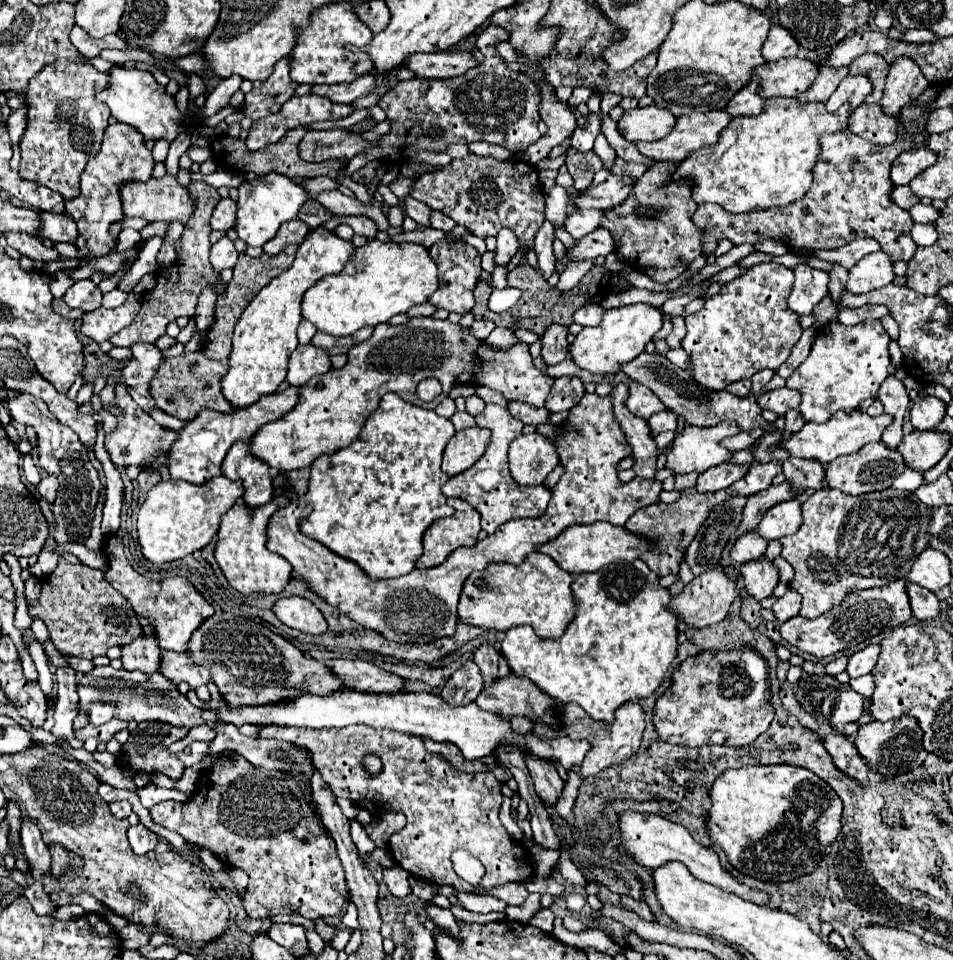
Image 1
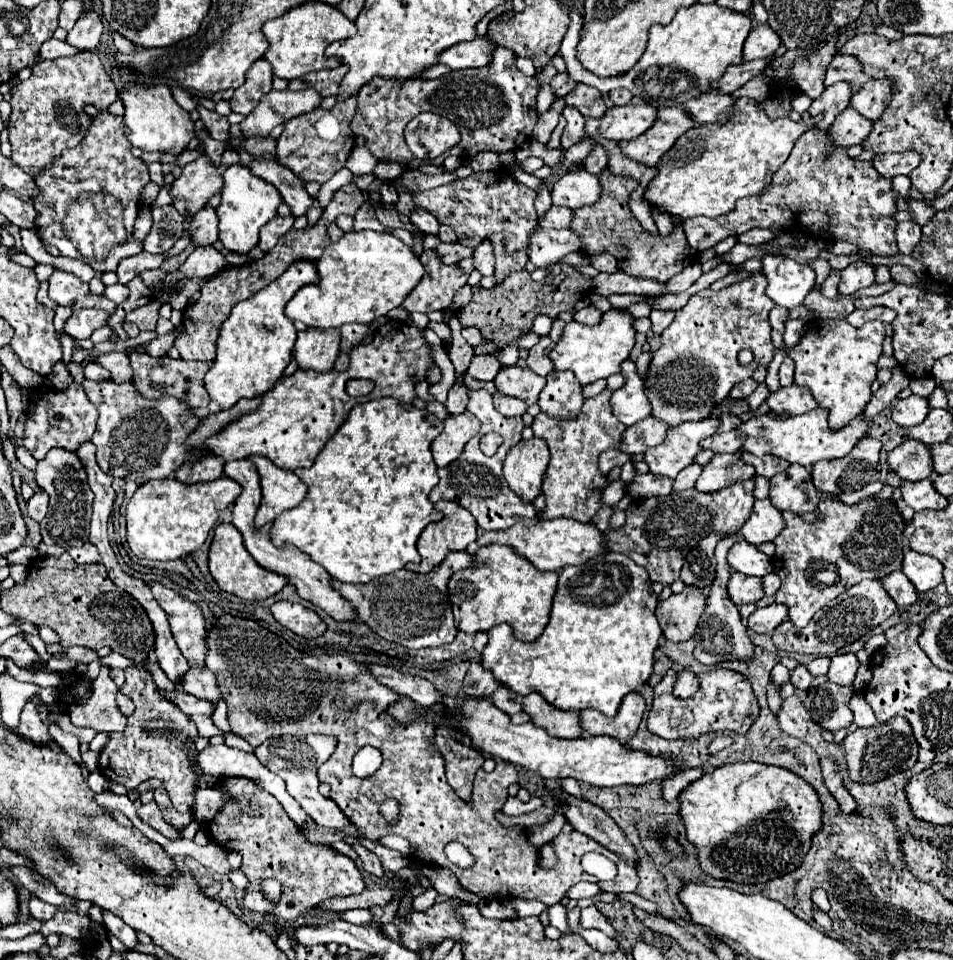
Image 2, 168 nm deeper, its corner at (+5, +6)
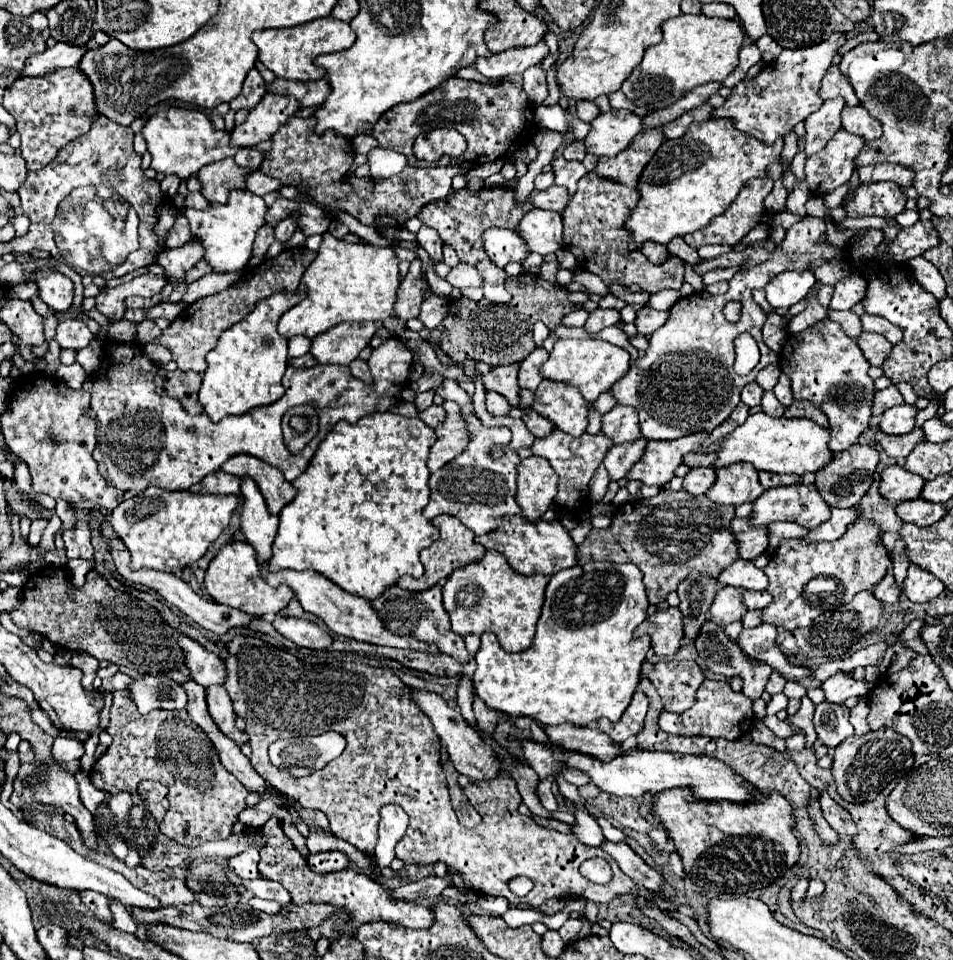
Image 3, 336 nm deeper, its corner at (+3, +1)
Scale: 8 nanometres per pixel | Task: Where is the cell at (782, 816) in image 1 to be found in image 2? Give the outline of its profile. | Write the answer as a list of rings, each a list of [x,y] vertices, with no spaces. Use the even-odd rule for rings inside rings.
[[[739,762],[691,782],[679,794],[679,816],[707,876],[761,884],[793,872],[803,862],[813,834],[821,828],[821,802],[815,790],[789,770]]]

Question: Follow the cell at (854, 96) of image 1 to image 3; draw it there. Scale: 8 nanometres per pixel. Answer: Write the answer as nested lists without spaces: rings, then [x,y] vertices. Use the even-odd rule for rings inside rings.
[[[835,97],[825,101],[817,113],[807,117],[805,121],[805,129],[807,129],[805,155],[807,157],[821,151],[827,145],[827,141],[841,129],[843,107],[845,107],[845,101],[841,97]]]

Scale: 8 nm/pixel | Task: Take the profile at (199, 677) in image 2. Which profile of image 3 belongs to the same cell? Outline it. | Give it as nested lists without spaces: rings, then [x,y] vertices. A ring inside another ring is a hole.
[[[211,685],[205,689],[207,693],[207,705],[209,705],[209,713],[213,717],[213,721],[219,725],[219,729],[235,739],[237,745],[245,743],[247,741],[247,735],[245,731],[235,731],[235,711],[231,707],[231,699],[225,691],[223,685]]]

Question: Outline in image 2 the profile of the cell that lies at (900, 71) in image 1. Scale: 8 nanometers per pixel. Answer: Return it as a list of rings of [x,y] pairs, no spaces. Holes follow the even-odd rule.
[[[869,80],[867,86],[861,86],[859,92],[855,92],[851,96],[851,108],[857,110],[861,116],[865,116],[867,120],[875,122],[881,118],[883,110],[887,108],[889,100],[891,100],[891,82],[887,80]]]

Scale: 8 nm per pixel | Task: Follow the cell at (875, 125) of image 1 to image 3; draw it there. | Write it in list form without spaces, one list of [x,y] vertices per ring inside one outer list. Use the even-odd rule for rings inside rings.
[[[839,129],[833,139],[813,157],[807,159],[805,179],[813,195],[825,195],[851,179],[853,161],[863,147],[863,137]]]

